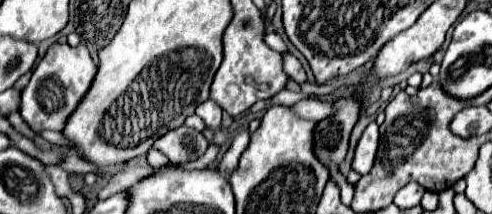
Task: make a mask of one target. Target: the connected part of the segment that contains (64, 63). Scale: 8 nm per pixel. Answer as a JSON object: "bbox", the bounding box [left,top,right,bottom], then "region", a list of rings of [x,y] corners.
{"bbox":[21,43,97,133],"region":[[[53,43],[37,63],[29,85],[21,93],[21,117],[31,125],[35,133],[39,133],[41,129],[61,131],[75,105],[81,101],[83,93],[89,89],[95,73],[97,65],[93,63],[85,45],[71,47],[67,43]]]}

